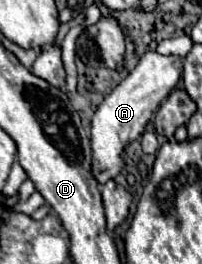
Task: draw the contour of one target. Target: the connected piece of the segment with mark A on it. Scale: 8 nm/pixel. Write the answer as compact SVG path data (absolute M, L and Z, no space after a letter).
M147 51L137 67L103 99L99 109L91 119L91 143L93 143L93 175L99 183L107 179L115 179L123 169L123 153L125 147L137 139L151 115L159 109L163 99L173 91L177 81L183 75L183 57L179 55L159 55L155 51Z

